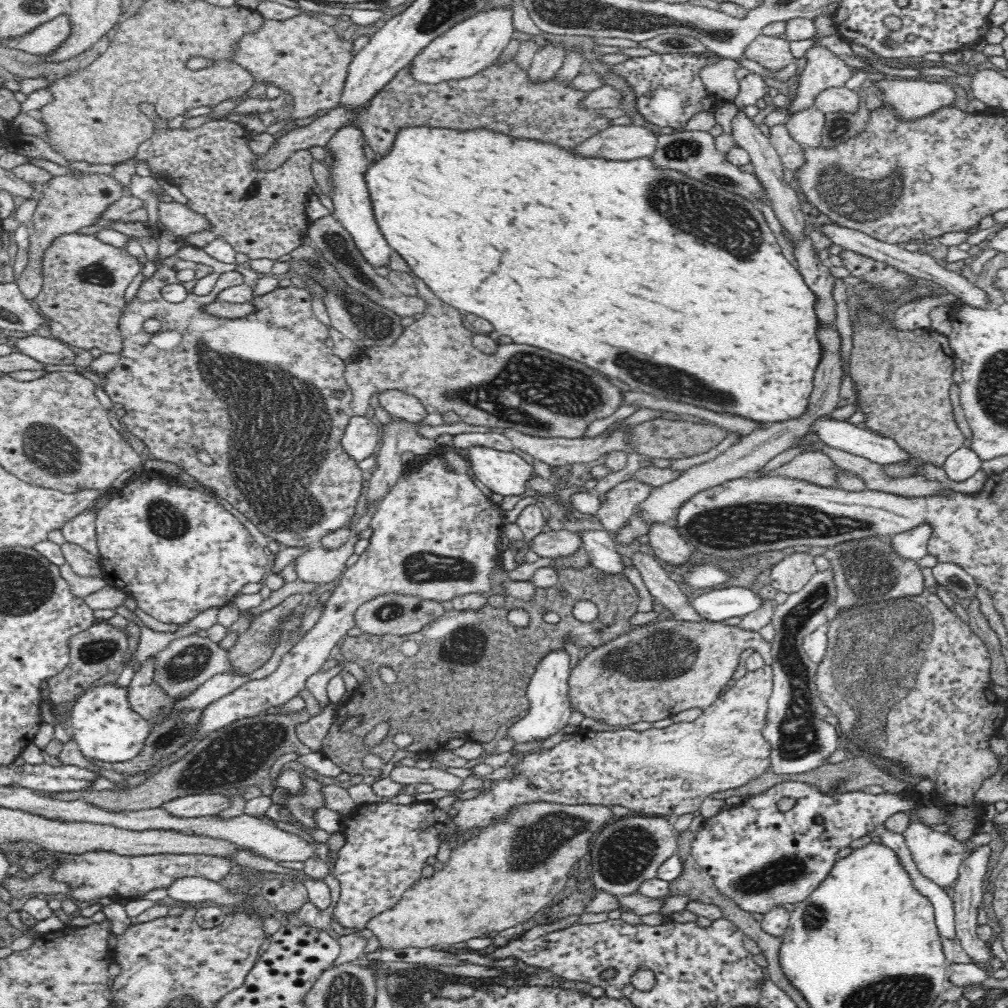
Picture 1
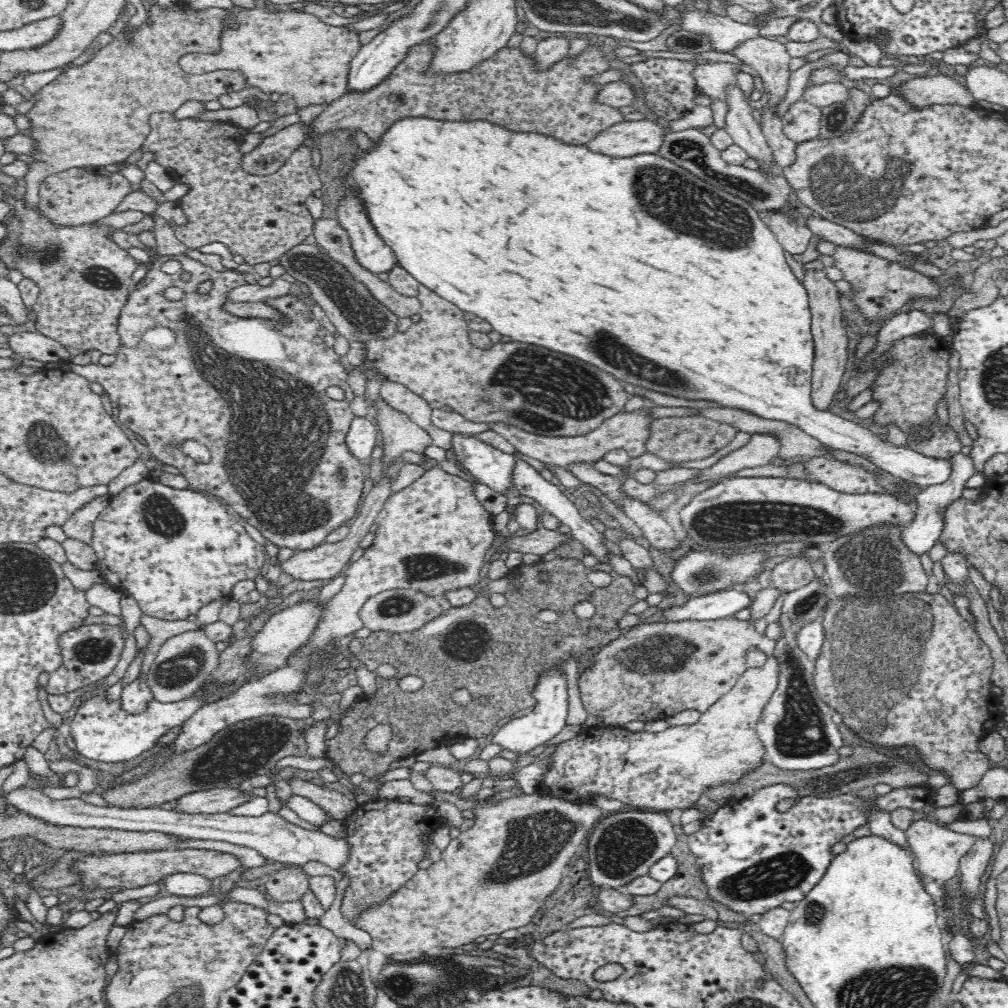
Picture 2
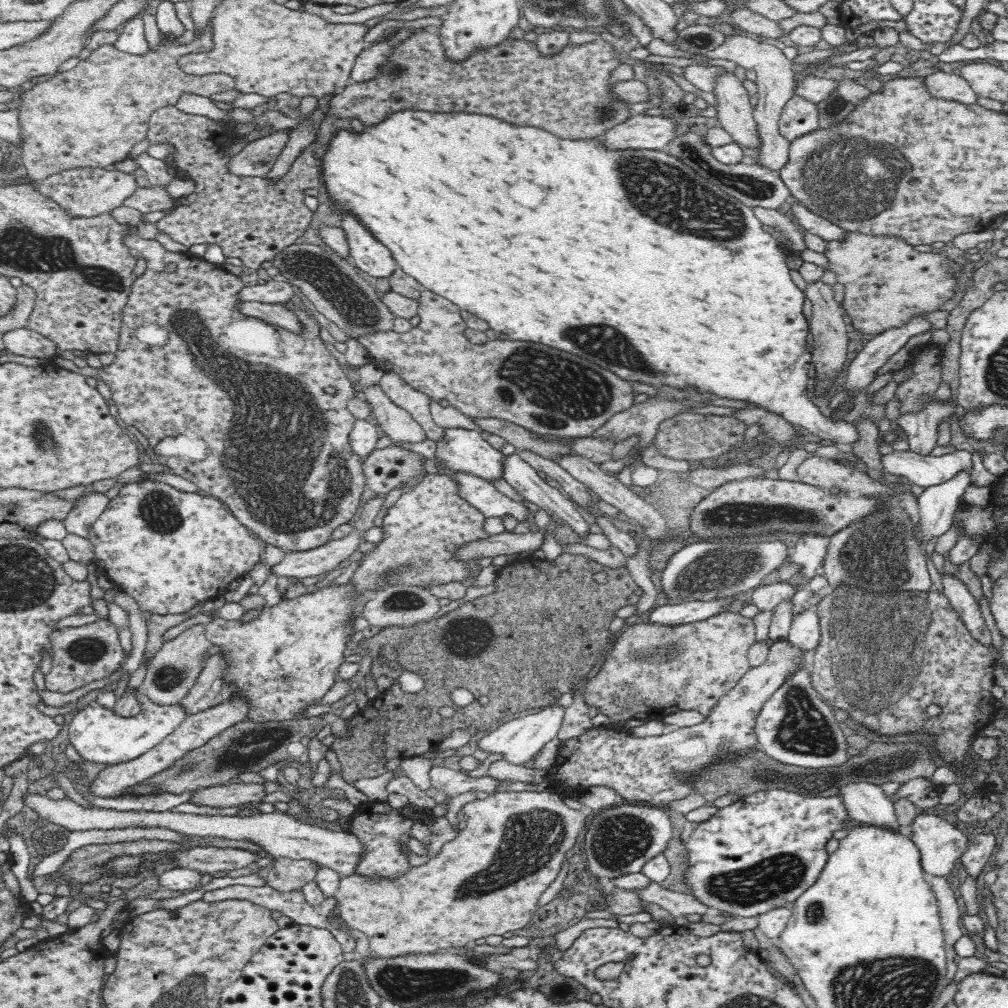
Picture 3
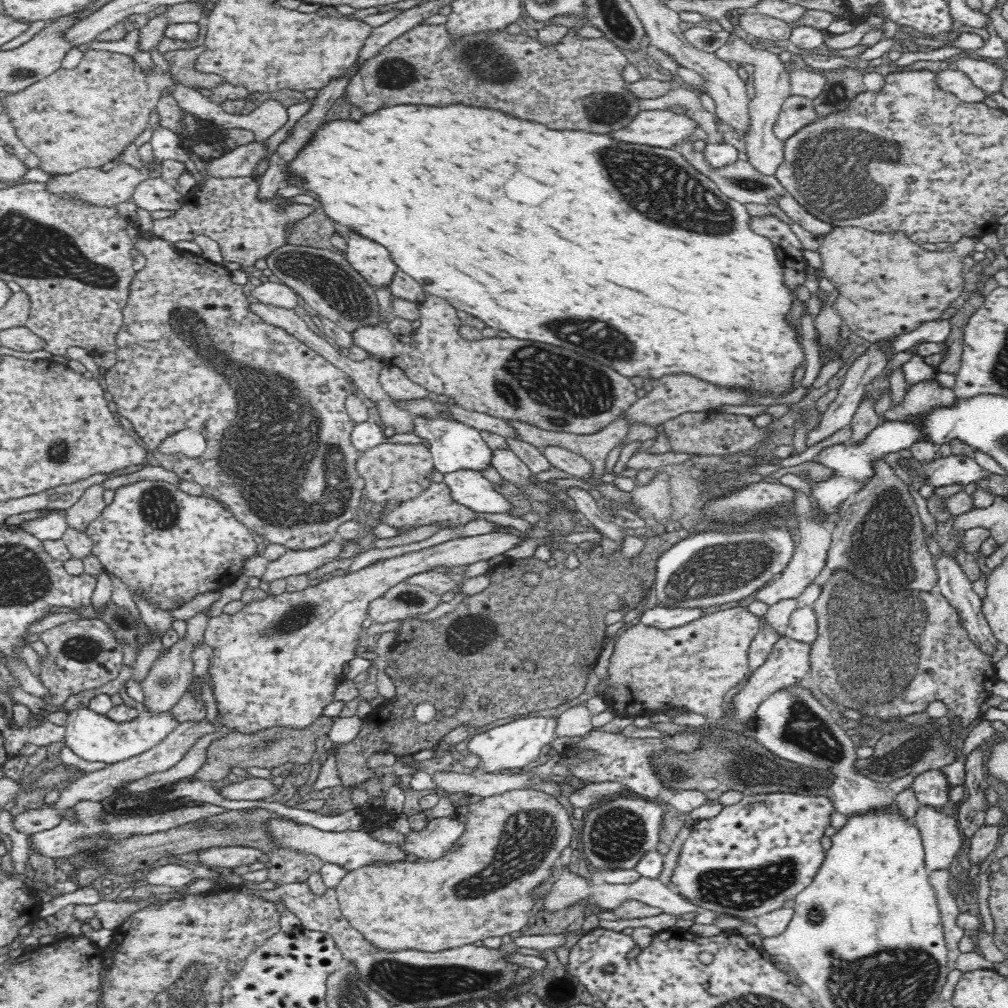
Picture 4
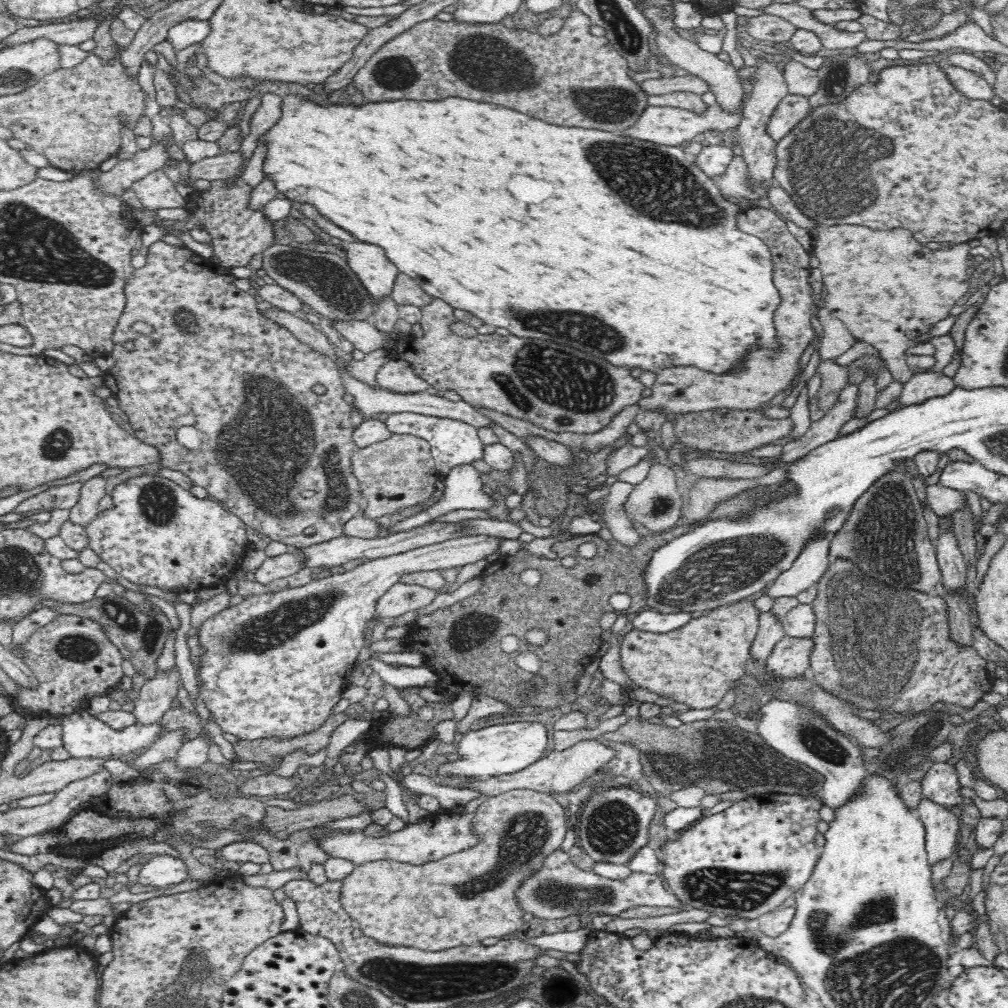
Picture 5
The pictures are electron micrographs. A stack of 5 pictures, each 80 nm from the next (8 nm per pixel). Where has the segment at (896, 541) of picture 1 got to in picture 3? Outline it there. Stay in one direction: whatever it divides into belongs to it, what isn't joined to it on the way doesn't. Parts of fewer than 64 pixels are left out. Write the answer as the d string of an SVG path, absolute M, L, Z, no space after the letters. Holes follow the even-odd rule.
M959 472L948 482L929 486L918 497L921 544L927 540L944 534L955 522L955 512L958 509L958 500L970 485L970 475Z

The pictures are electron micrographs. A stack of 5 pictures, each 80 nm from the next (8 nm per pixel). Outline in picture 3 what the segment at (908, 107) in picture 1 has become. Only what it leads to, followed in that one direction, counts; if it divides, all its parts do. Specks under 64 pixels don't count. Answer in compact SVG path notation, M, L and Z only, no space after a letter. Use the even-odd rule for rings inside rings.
M937 71L925 76L925 83L929 93L938 98L956 100L964 104L974 104L979 98L970 83L957 72Z

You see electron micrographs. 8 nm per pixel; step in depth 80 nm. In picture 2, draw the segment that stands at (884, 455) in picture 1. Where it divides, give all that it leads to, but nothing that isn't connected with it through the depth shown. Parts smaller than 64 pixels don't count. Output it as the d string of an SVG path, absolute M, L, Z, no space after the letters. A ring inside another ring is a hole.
M405 117L386 128L376 142L372 140L369 148L355 155L350 168L341 177L346 194L358 193L356 197L360 199L370 223L386 246L392 249L398 266L406 269L421 285L453 302L460 310L473 312L488 321L494 331L509 336L514 342L528 342L580 358L637 389L648 389L686 400L714 401L727 407L747 410L762 418L788 422L805 430L822 445L861 455L870 459L882 471L918 486L943 486L951 475L952 458L932 458L911 450L909 446L893 446L854 421L815 408L811 398L814 342L810 334L808 295L804 285L788 267L783 246L748 202L718 190L716 186L692 174L692 171L662 158L658 153L620 158L592 152L586 144L564 144L547 134L514 132L486 120L440 121L426 117Z

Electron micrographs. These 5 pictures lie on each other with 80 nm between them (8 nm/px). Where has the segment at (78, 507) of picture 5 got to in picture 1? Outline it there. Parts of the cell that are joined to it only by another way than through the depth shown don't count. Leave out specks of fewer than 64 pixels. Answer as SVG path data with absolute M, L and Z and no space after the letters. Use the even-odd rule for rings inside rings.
M92 505L80 512L78 516L68 520L61 528L66 542L79 544L90 554L98 555L98 545L96 545L95 518L97 517L96 508Z

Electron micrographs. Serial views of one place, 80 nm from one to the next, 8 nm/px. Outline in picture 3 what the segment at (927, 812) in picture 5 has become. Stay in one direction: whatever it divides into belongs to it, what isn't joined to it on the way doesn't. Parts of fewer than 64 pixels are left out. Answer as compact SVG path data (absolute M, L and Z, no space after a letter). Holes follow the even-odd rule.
M920 813L912 824L912 838L920 849L924 873L948 877L968 848L966 836L950 821Z

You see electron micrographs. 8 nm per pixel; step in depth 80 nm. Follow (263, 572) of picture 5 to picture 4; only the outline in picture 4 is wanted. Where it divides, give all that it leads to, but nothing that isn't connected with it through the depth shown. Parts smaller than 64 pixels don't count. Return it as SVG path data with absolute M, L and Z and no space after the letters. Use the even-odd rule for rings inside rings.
M338 539L310 550L288 549L279 558L267 562L260 582L270 583L273 580L278 580L278 578L309 574L312 570L320 568L322 564L332 561L334 556L340 554L340 550L342 547L340 547Z

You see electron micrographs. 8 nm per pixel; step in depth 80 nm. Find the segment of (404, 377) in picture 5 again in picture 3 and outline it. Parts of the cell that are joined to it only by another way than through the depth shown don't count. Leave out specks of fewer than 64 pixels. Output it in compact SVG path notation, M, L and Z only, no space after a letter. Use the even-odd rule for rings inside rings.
M384 371L379 384L392 403L414 417L414 420L425 430L427 437L440 440L444 436L444 429L436 424L430 415L430 398L426 394L412 388L400 375L392 371Z

